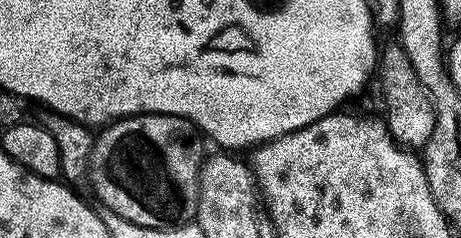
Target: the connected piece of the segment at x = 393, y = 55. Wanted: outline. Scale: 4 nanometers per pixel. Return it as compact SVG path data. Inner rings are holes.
M397 45L385 47L382 62L380 79L382 78L382 90L386 102L384 120L388 131L399 146L408 149L408 151L423 151L431 140L437 123L434 101L422 85L411 60L401 47ZM386 65L391 66L391 68Z

